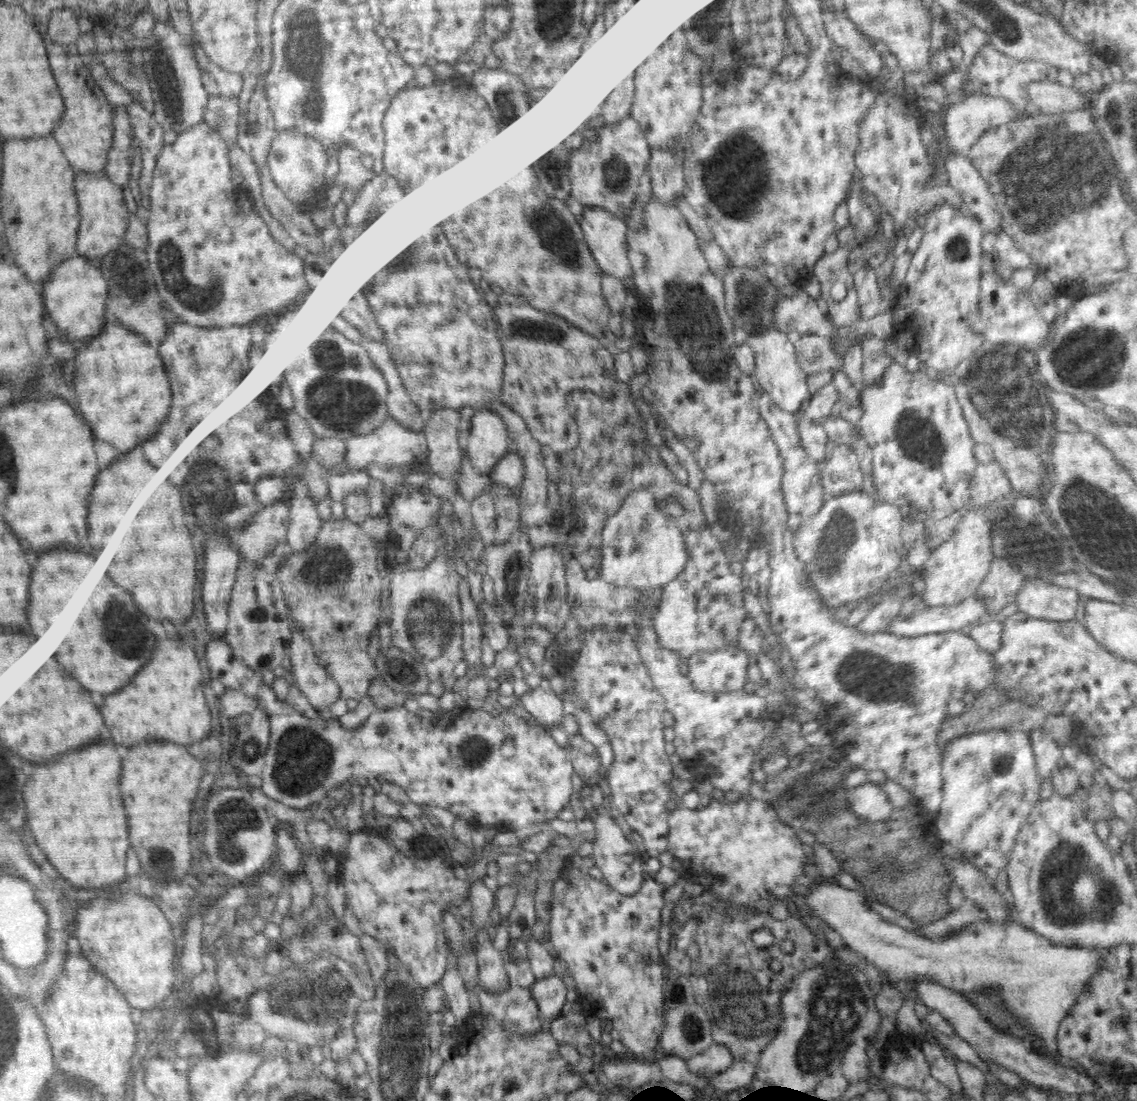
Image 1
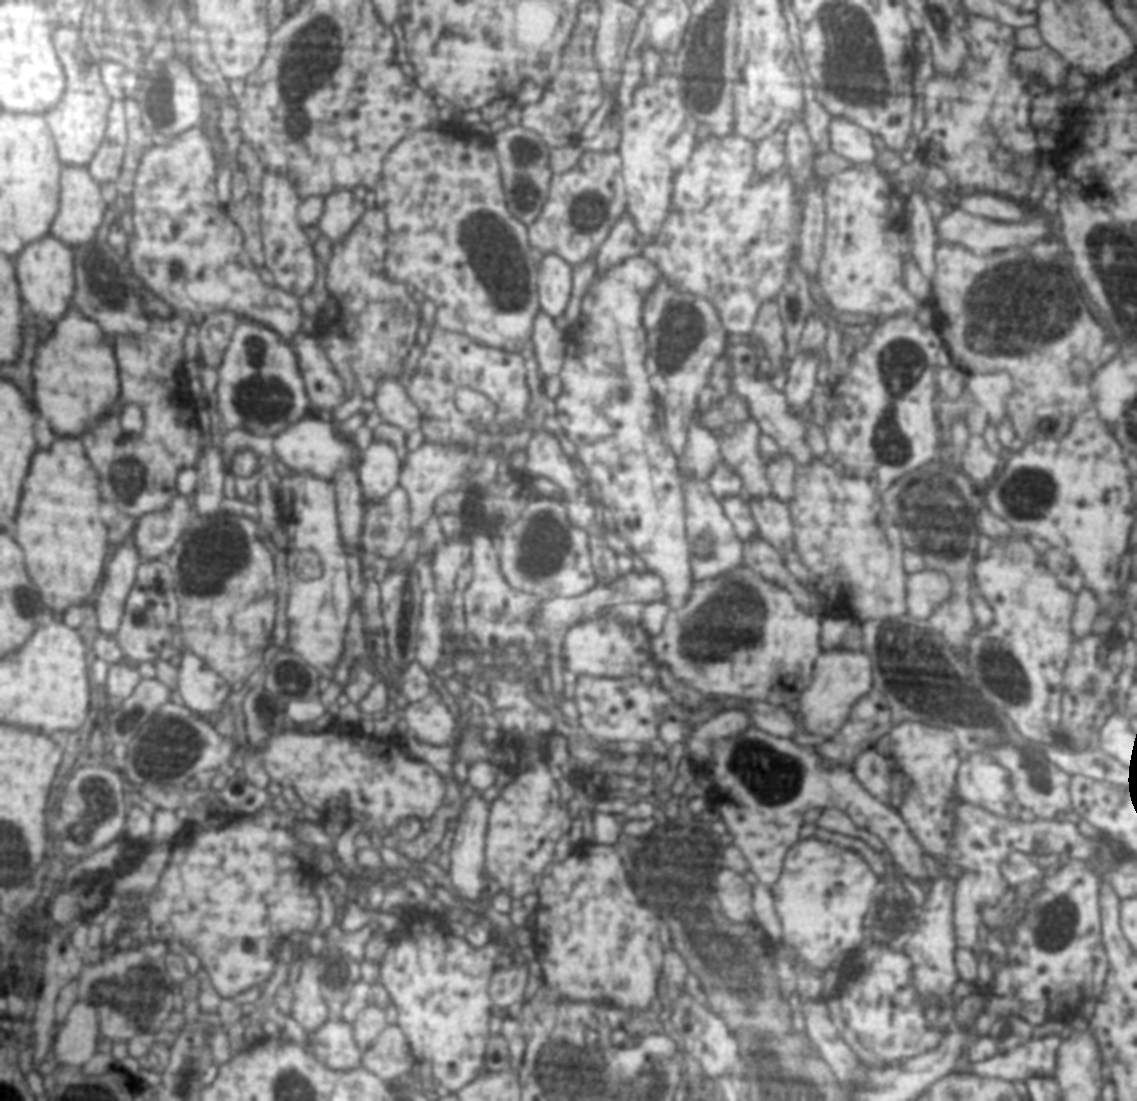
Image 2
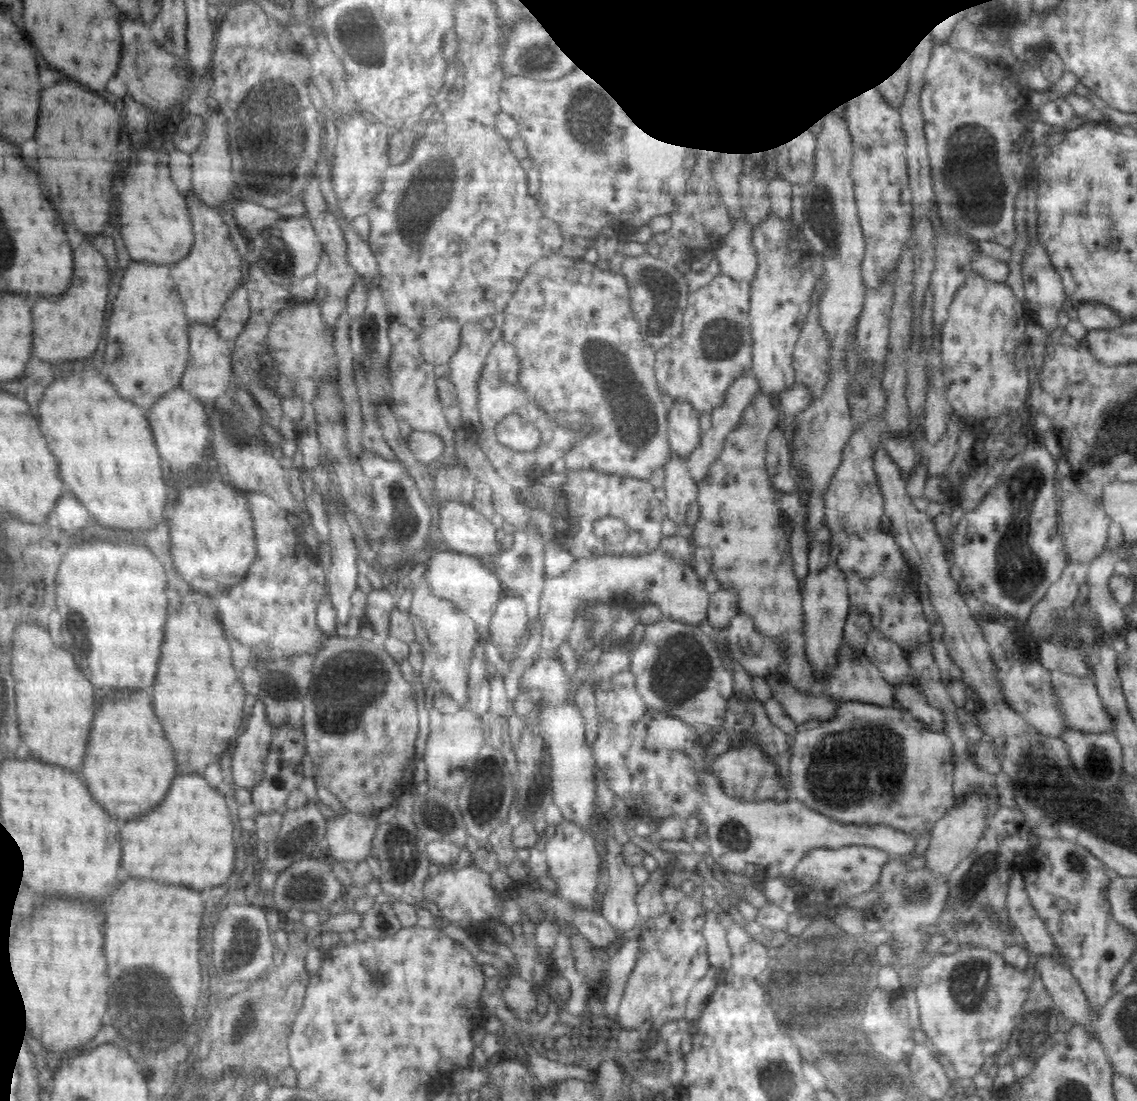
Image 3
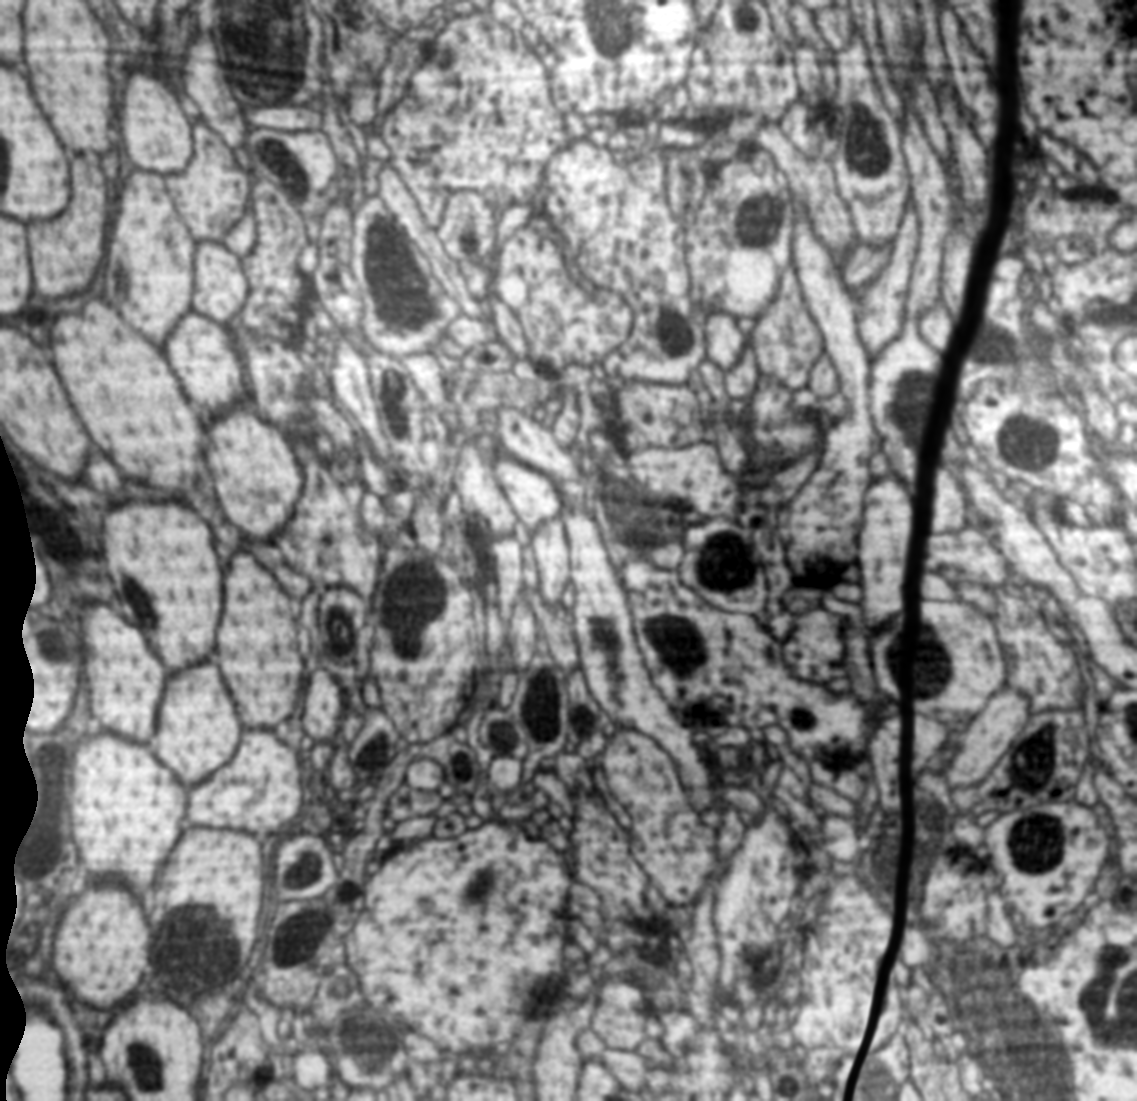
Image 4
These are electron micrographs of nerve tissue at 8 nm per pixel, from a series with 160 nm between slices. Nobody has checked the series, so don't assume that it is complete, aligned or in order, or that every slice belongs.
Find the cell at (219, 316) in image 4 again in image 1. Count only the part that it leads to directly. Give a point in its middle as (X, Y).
(104, 219)

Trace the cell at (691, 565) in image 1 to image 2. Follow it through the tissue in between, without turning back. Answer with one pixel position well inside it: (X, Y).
(606, 647)

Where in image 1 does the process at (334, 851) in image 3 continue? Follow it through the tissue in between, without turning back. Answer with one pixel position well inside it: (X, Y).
(321, 690)

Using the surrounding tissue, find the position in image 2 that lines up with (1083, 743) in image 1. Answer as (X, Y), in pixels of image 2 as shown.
(921, 888)

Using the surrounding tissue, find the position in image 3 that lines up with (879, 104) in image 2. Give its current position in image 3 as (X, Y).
(998, 223)

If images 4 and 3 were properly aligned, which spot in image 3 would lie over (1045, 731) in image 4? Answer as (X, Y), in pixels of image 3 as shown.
(979, 870)

